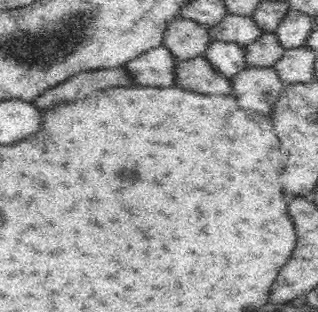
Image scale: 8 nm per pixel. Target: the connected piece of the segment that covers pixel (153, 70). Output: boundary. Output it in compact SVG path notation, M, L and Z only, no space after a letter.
M166 46L154 47L125 64L134 85L144 87L172 87L176 84L174 67L177 60Z

